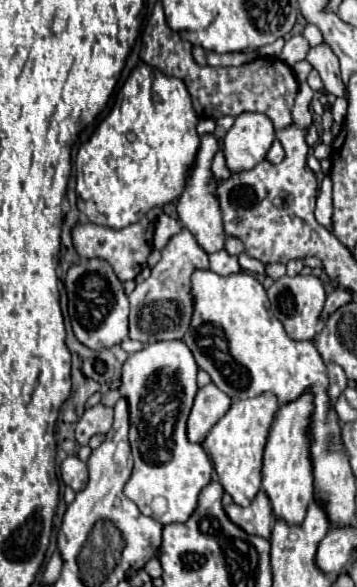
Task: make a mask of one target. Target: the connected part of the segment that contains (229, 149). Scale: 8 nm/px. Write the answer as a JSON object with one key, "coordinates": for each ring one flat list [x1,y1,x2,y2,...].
{"coordinates":[[261,112,239,114,225,136,227,168,233,172,253,168,265,158,273,140,275,128,269,116]]}

